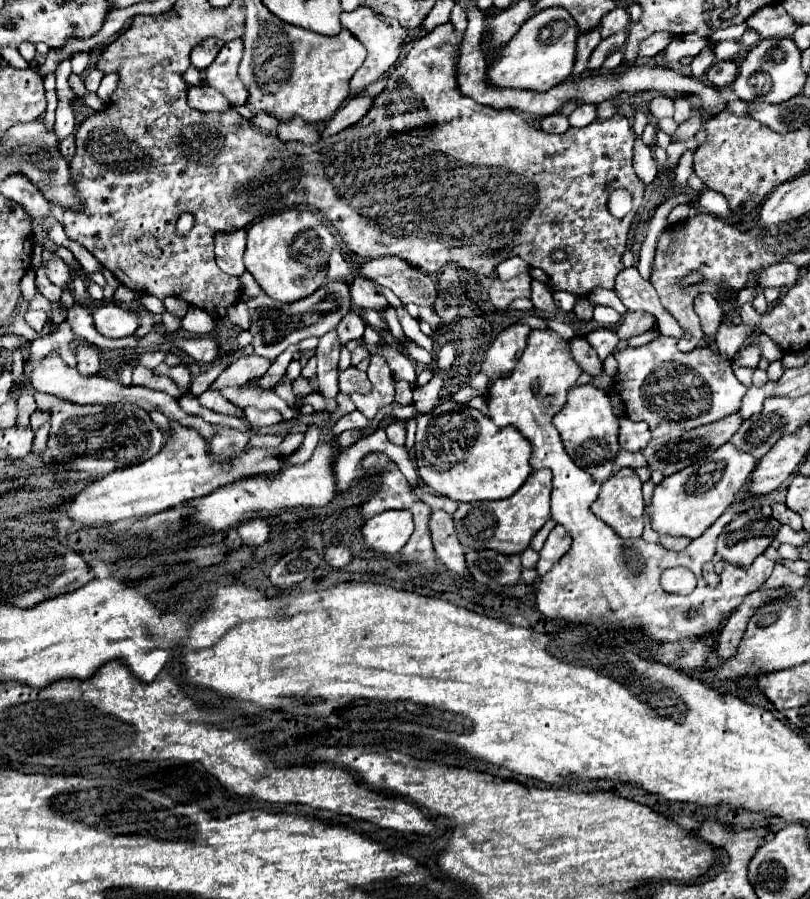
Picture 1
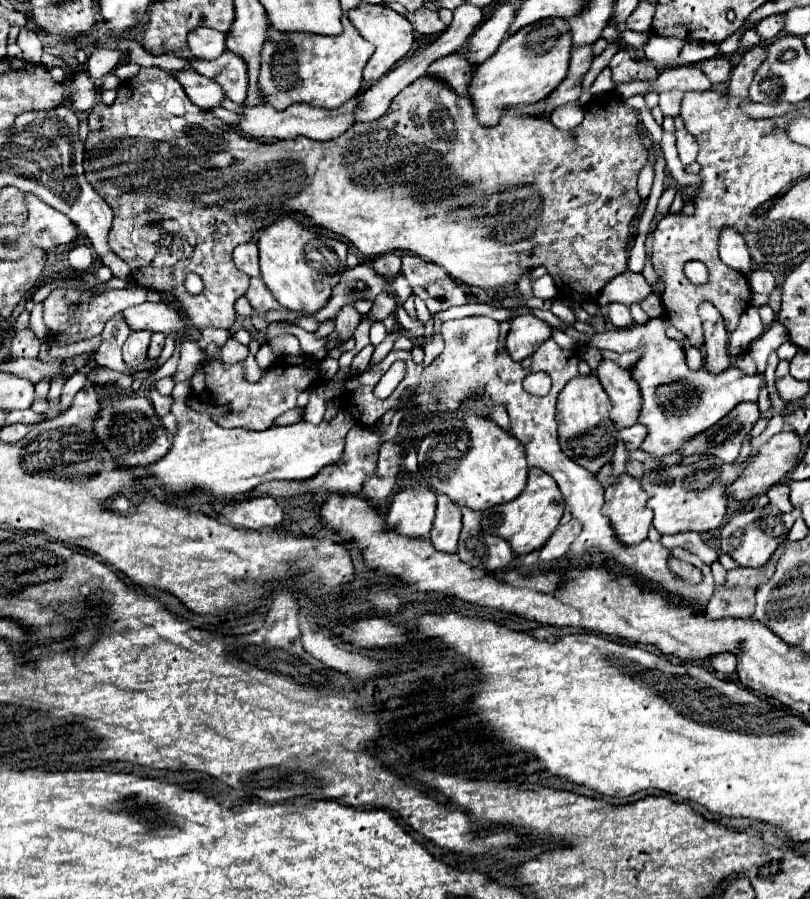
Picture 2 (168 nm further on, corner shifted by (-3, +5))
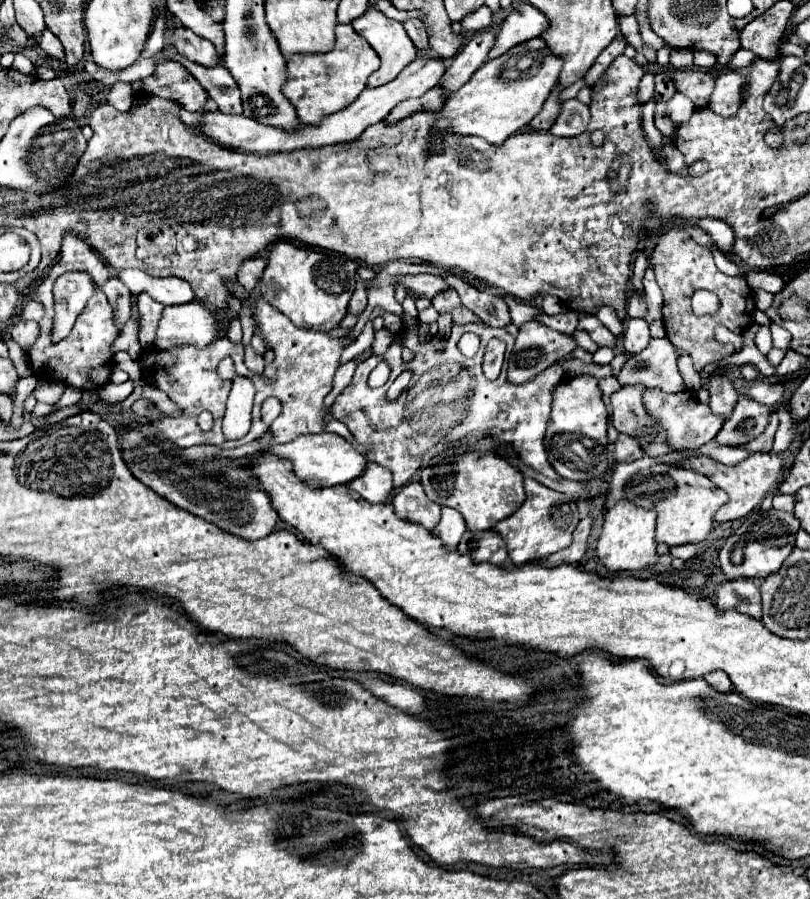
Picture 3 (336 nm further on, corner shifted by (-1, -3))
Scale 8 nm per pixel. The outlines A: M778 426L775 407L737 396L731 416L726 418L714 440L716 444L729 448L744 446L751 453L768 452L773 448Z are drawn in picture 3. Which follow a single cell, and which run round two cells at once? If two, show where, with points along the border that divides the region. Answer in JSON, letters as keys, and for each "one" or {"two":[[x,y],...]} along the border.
{"A":{"two":[[774,411],[768,415],[764,429],[753,440],[743,445]]}}

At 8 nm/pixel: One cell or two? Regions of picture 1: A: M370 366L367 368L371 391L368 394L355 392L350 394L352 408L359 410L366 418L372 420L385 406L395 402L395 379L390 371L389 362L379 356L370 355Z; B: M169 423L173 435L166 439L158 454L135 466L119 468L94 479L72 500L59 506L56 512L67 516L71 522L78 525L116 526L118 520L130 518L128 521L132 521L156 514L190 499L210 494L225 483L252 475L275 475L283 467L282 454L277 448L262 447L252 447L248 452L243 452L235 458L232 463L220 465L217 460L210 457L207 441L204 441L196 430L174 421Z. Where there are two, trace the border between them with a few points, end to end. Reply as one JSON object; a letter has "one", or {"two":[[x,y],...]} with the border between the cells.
{"A":"one","B":"one"}

